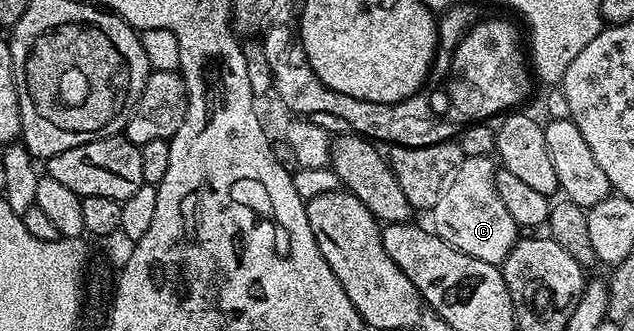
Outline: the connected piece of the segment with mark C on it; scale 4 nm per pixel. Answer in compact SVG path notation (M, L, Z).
M464 157L461 165L443 186L439 202L435 202L431 209L431 228L439 238L463 250L463 254L471 254L471 258L479 258L479 262L491 262L500 266L505 263L507 254L511 254L513 245L517 243L519 229L515 218L507 214L507 206L503 206L503 201L495 190L496 173L497 168L490 157Z

